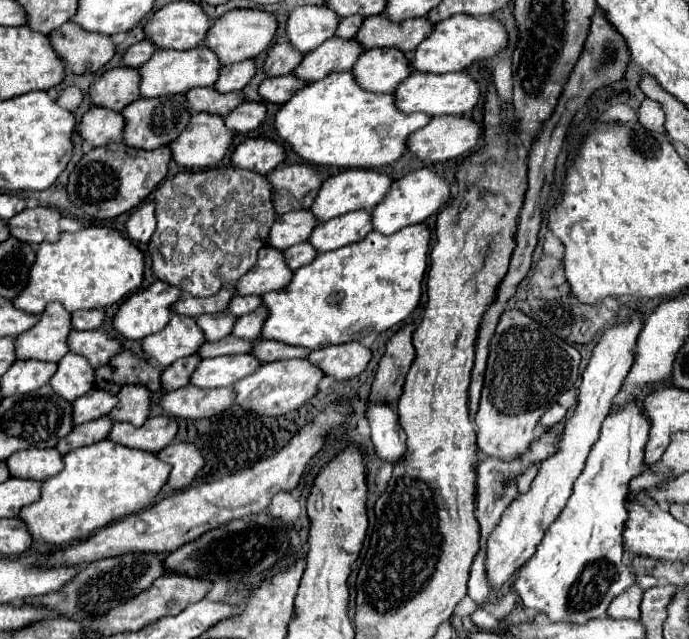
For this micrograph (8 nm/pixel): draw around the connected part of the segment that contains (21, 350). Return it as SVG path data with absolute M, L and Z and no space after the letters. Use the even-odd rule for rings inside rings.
M49 303L35 327L17 337L17 359L39 359L39 361L59 361L69 353L67 337L71 333L71 313L61 303Z

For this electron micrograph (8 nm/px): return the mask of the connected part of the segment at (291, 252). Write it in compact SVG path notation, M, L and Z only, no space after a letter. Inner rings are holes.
M305 241L305 243L299 243L299 245L295 245L295 247L289 247L289 249L285 249L283 253L285 253L287 265L289 265L291 271L295 271L295 269L299 269L299 267L303 267L303 265L309 265L309 263L317 257L315 247L313 247L311 243L307 243L307 241Z

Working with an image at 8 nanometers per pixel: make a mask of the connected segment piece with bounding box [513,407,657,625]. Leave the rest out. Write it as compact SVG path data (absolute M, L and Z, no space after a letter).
M627 407L627 411L617 411L615 415L609 415L601 425L601 435L597 443L593 445L589 459L585 463L585 469L581 471L579 479L575 481L573 493L561 511L561 515L555 519L555 523L545 531L543 541L537 545L537 551L533 557L519 569L519 577L513 581L513 589L519 593L521 603L527 609L537 609L539 613L547 615L549 621L557 623L587 623L589 619L603 617L607 613L609 603L623 591L627 591L631 585L639 585L641 589L649 589L657 585L655 577L647 575L633 575L627 565L623 565L623 523L627 521L627 485L633 479L633 475L643 473L643 447L647 443L649 435L649 423L635 411L635 407Z

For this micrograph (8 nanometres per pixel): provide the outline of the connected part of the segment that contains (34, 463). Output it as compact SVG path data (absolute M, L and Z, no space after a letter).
M57 449L17 451L7 459L7 465L13 477L45 481L63 469L63 455Z

